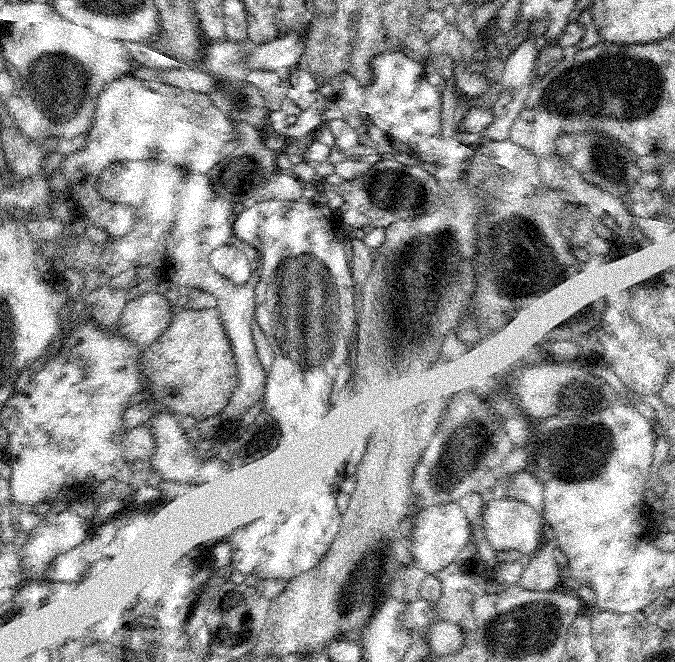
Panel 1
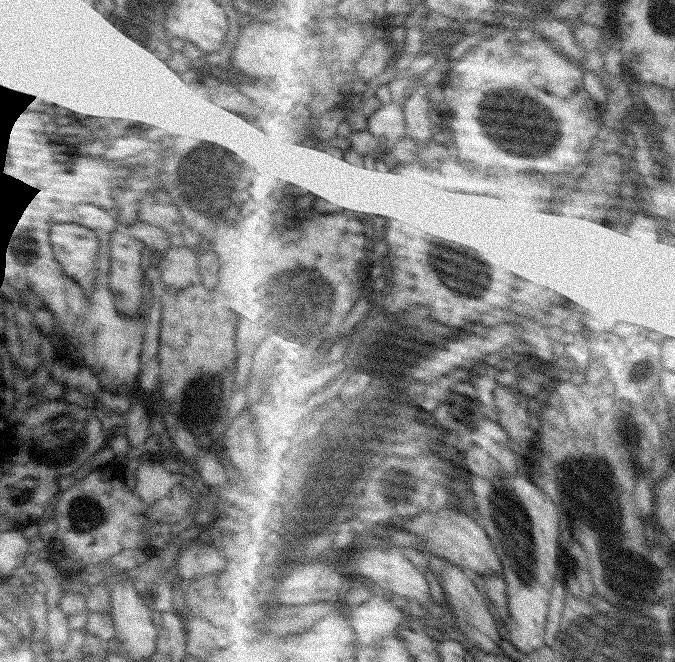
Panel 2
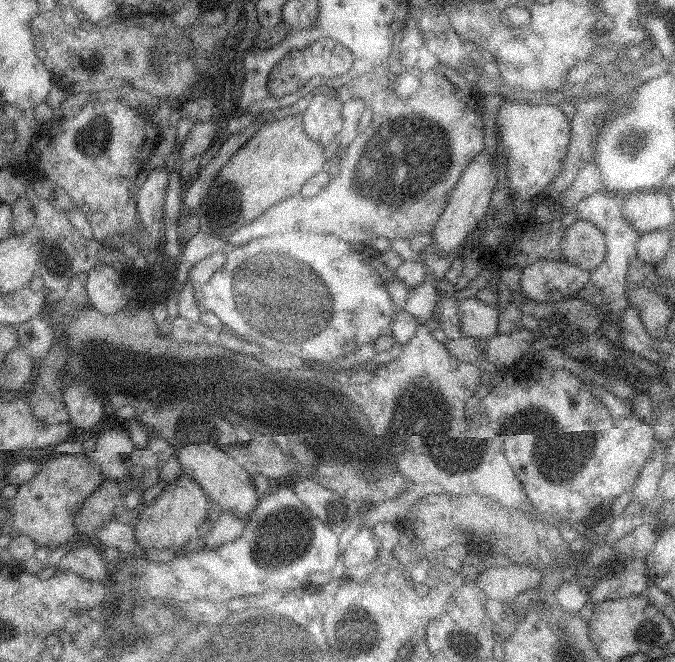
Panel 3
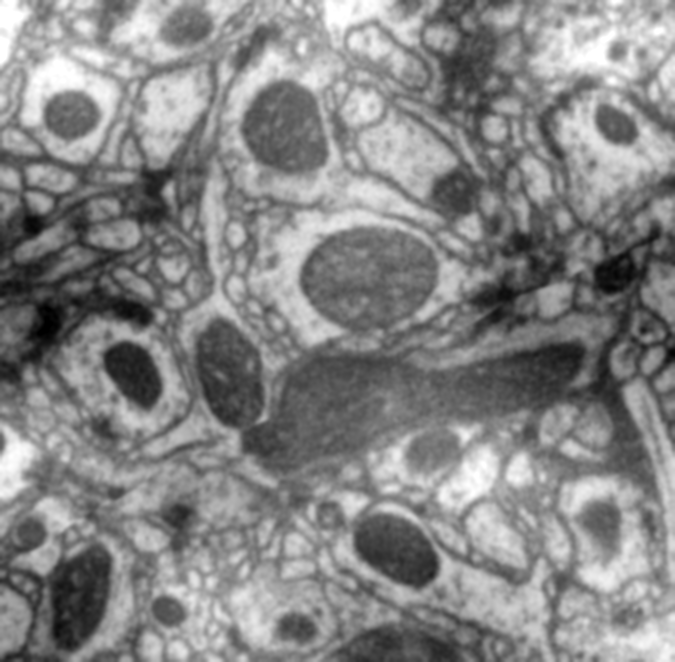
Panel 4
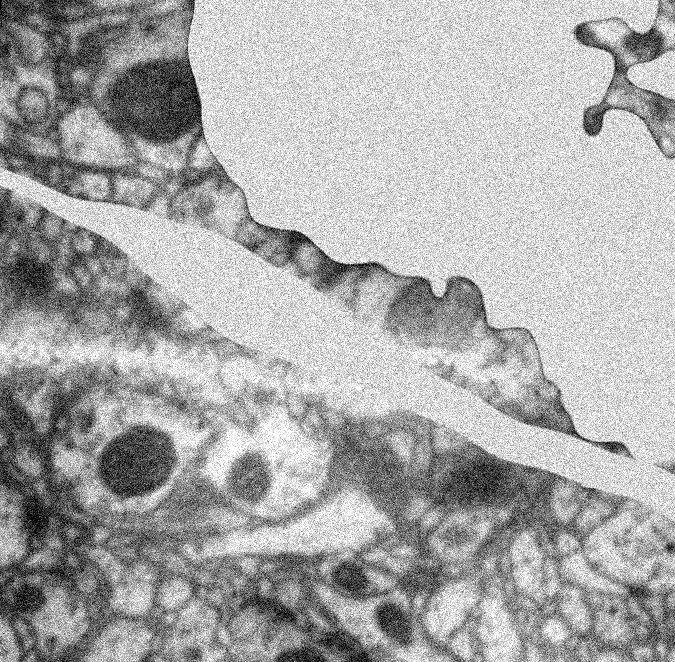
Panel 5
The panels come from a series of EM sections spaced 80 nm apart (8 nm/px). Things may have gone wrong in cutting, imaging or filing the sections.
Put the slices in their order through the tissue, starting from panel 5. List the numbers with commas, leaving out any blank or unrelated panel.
5, 2, 3, 4, 1

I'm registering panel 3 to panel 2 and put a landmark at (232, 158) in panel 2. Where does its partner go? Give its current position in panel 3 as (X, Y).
(428, 155)

